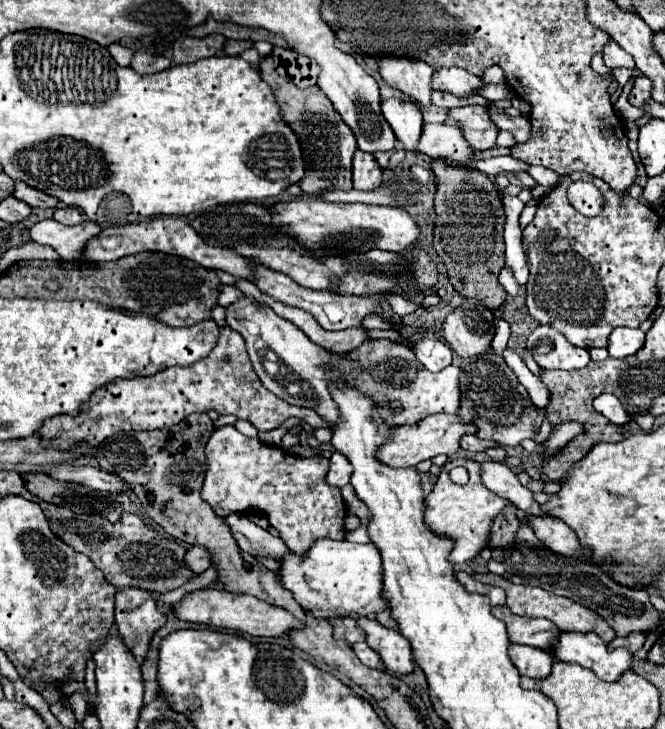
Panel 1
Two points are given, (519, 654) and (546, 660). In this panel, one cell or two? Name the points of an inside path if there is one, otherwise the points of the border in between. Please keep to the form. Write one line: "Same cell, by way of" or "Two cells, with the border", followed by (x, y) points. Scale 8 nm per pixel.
Same cell, by way of (533, 657)

